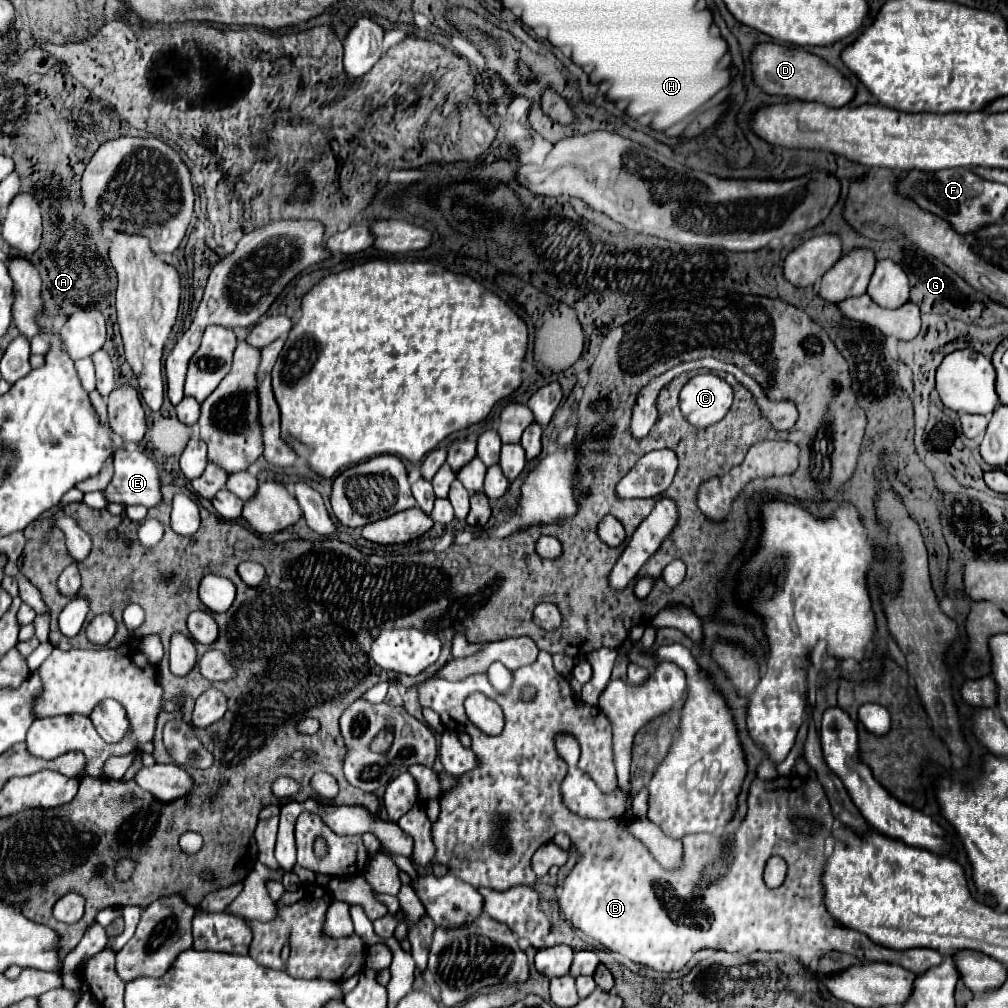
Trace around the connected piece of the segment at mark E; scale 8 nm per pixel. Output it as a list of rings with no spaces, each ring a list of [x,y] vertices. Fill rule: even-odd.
[[[119,449],[113,465],[113,481],[103,491],[111,503],[145,507],[155,507],[161,503],[159,469],[149,455],[137,449]]]

